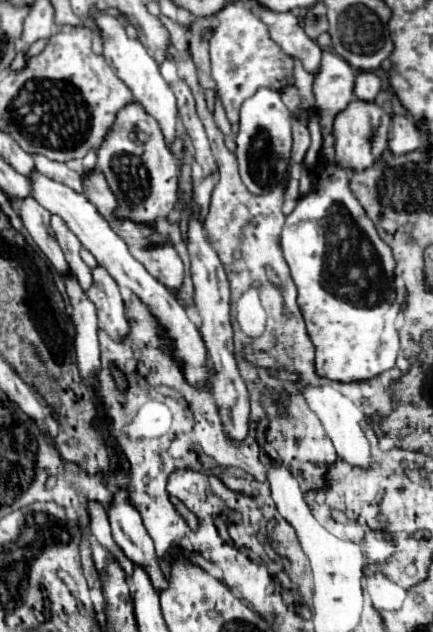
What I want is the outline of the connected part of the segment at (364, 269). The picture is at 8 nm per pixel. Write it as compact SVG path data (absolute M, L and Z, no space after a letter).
M315 164L313 168L313 178L315 178L315 188L313 192L305 194L299 198L295 210L287 216L287 222L285 222L285 228L283 228L283 234L281 234L281 248L283 248L283 254L285 254L285 262L291 270L291 278L297 286L297 304L301 308L301 314L305 318L305 326L307 326L307 334L315 346L315 370L319 376L323 378L329 378L329 380L335 380L335 382L363 382L363 380L371 380L375 378L377 374L389 370L395 366L395 358L399 354L399 314L401 314L401 308L395 302L395 260L393 260L393 254L391 254L391 248L379 238L377 234L377 228L375 224L367 218L363 206L357 202L357 198L351 194L349 190L349 172L343 170L341 166L337 164Z

